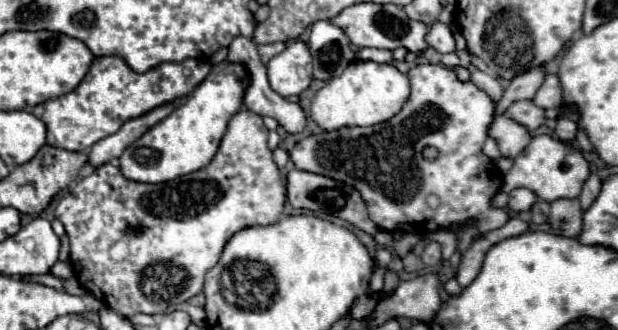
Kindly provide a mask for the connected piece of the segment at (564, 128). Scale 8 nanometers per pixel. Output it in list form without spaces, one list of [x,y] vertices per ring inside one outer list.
[[[559,117],[559,119],[557,119],[555,135],[557,135],[561,141],[565,141],[565,143],[573,141],[573,139],[575,139],[575,133],[577,133],[577,123],[575,123],[575,121],[565,119],[565,117]]]

